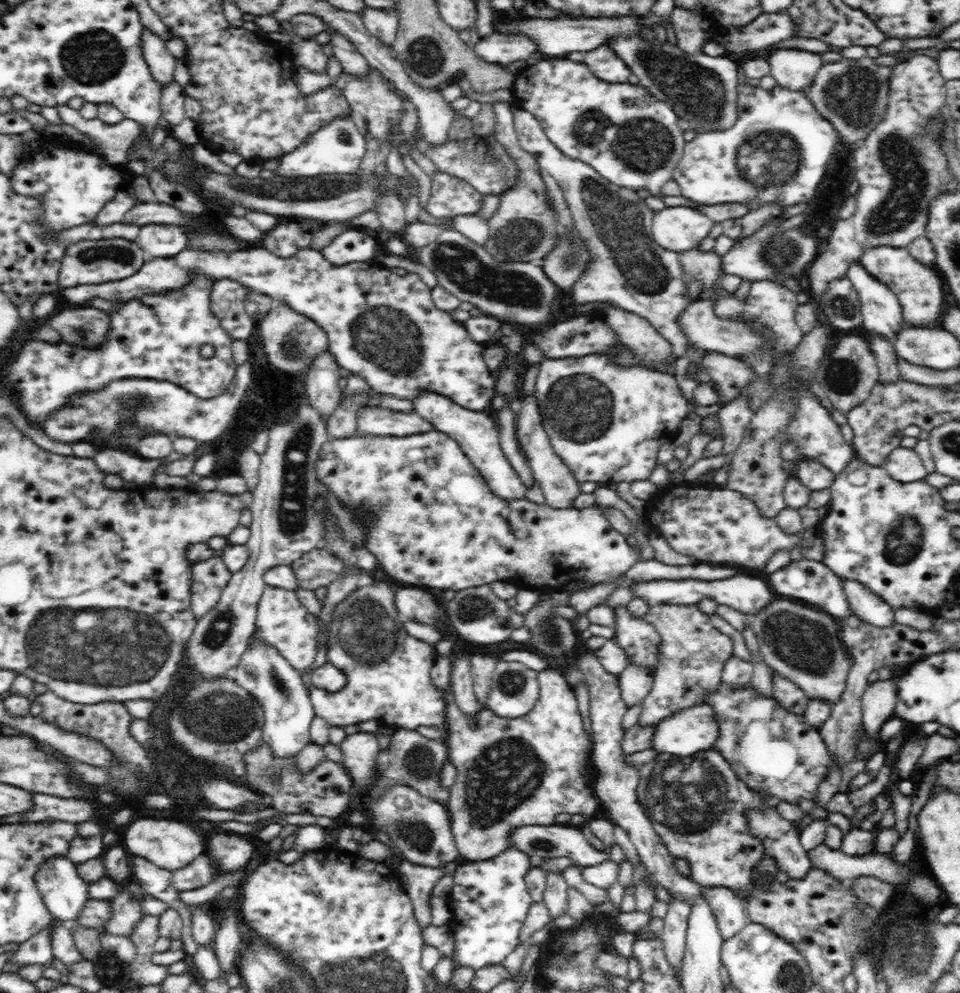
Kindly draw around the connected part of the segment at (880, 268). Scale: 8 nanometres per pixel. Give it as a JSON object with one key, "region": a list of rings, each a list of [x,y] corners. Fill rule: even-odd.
{"region":[[[877,246],[864,250],[859,262],[865,268],[865,272],[872,274],[876,281],[887,286],[899,300],[902,307],[903,318],[906,318],[904,325],[924,326],[932,328],[940,324],[942,314],[944,314],[944,290],[942,289],[942,274],[938,269],[932,269],[930,264],[919,263],[905,247]]]}

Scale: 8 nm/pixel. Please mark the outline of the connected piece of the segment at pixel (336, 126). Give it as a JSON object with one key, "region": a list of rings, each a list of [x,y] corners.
{"region":[[[352,116],[335,119],[330,125],[318,129],[301,146],[280,158],[275,173],[285,177],[305,177],[319,174],[352,174],[359,169],[366,154],[367,141],[362,137]]]}

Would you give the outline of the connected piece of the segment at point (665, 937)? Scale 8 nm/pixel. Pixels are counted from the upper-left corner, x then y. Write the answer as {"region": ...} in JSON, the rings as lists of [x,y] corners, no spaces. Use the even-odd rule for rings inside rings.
{"region":[[[672,897],[669,902],[668,912],[663,918],[664,924],[661,937],[664,952],[666,952],[668,962],[671,962],[678,976],[685,949],[685,930],[687,929],[689,910],[690,904],[682,901],[682,899]]]}

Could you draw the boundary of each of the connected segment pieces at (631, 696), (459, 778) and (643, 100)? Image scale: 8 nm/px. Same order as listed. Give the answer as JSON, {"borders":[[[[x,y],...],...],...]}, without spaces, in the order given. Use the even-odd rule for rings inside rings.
{"borders":[[[[629,661],[618,677],[624,703],[629,708],[643,704],[652,690],[653,673],[650,672],[650,669]]],[[[437,657],[430,669],[432,683],[442,690],[446,702],[445,725],[448,758],[457,770],[456,780],[448,789],[446,808],[457,852],[466,860],[484,860],[512,848],[511,830],[524,825],[554,825],[557,814],[581,814],[588,819],[599,813],[599,802],[593,797],[587,781],[587,754],[590,732],[586,730],[580,708],[571,686],[558,668],[539,671],[540,698],[528,714],[521,717],[502,717],[486,708],[472,717],[454,704],[450,688],[451,662]]],[[[565,57],[542,59],[536,64],[530,65],[528,70],[516,74],[512,90],[517,108],[526,110],[536,118],[540,127],[542,127],[541,130],[545,133],[546,137],[548,137],[548,141],[552,142],[552,145],[556,146],[556,149],[559,149],[560,153],[564,154],[568,159],[572,158],[572,161],[581,161],[582,163],[588,164],[597,172],[597,174],[604,177],[606,181],[612,182],[618,186],[627,189],[648,190],[650,194],[660,196],[662,186],[672,179],[673,173],[680,162],[680,158],[682,158],[684,154],[684,129],[679,125],[679,118],[674,113],[674,110],[672,110],[666,102],[661,102],[661,100],[653,96],[647,88],[640,85],[634,85],[627,82],[616,84],[605,82],[604,79],[592,75],[592,71],[584,62],[574,62],[572,59]]]]}

